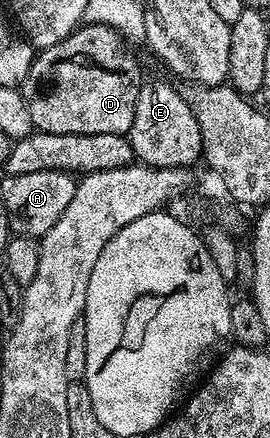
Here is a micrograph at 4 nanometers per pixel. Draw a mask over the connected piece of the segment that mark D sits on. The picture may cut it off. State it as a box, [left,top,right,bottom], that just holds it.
[22,49,142,135]

